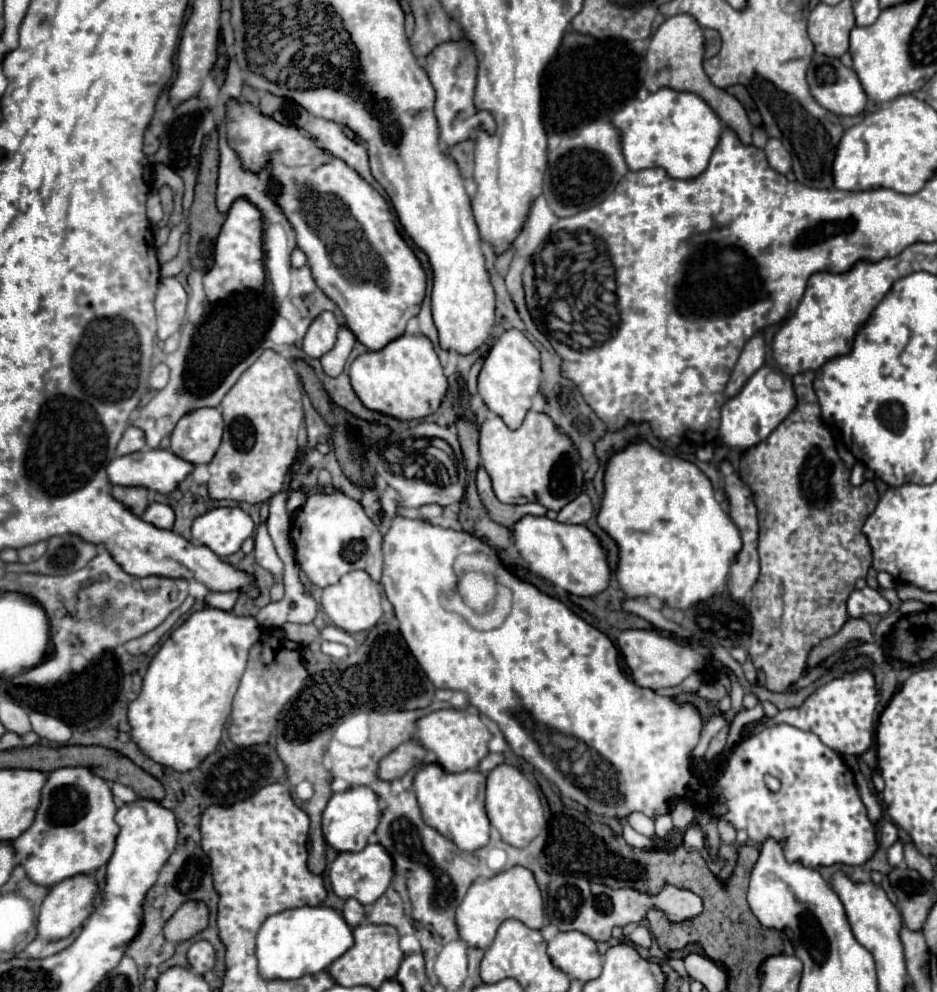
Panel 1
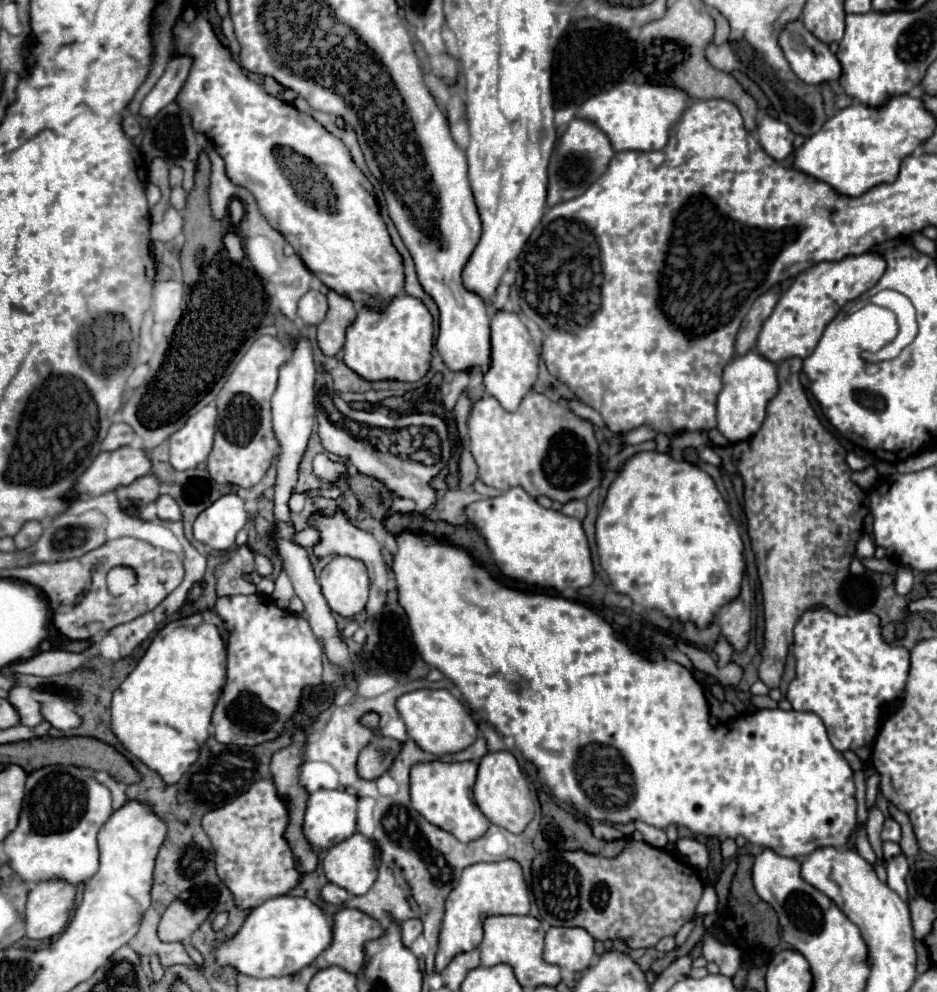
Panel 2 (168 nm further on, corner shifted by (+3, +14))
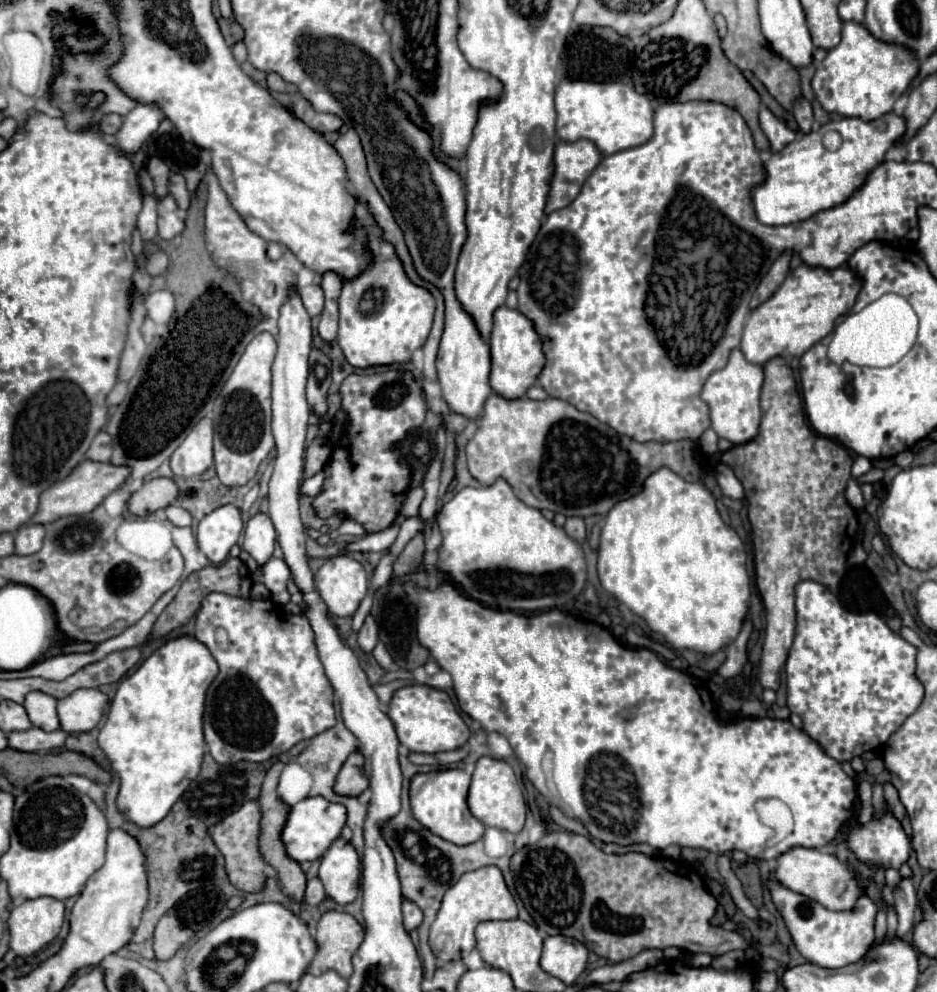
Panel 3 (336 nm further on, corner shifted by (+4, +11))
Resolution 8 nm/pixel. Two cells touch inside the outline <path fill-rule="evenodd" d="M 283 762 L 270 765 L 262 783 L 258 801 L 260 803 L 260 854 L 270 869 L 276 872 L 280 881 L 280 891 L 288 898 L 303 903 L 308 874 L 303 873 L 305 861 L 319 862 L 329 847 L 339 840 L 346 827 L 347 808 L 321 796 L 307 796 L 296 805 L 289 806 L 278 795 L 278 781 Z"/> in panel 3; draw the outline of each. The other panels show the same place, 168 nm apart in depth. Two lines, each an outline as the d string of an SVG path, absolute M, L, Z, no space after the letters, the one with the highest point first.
M275 762L273 765L270 765L262 783L262 789L258 798L261 812L259 837L260 854L263 854L264 862L268 863L269 868L276 872L276 876L280 881L280 891L288 895L288 898L303 903L308 874L305 875L305 873L303 873L304 865L296 862L295 859L291 859L291 857L287 855L286 848L281 839L284 823L287 822L290 809L290 806L281 800L281 797L278 795L278 781L283 768L283 762Z
M307 796L296 805L290 806L287 822L284 823L281 839L287 855L296 862L305 865L305 861L319 862L329 847L339 840L341 831L346 827L347 808L321 796Z

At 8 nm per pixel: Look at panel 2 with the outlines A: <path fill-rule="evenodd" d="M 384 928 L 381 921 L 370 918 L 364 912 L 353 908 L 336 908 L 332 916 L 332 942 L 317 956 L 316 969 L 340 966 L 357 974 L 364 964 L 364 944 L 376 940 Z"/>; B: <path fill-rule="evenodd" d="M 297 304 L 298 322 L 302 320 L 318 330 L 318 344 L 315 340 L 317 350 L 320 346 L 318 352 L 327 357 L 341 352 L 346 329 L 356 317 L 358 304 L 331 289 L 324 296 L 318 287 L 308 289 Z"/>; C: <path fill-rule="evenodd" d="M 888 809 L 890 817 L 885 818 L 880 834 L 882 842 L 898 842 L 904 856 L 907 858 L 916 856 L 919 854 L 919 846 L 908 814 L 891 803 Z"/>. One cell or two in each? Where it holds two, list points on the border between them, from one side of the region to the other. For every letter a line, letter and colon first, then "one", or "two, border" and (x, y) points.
A: one
B: two, border (326, 295), (327, 311), (323, 318), (314, 326)
C: two, border (890, 817), (899, 824), (899, 842)

